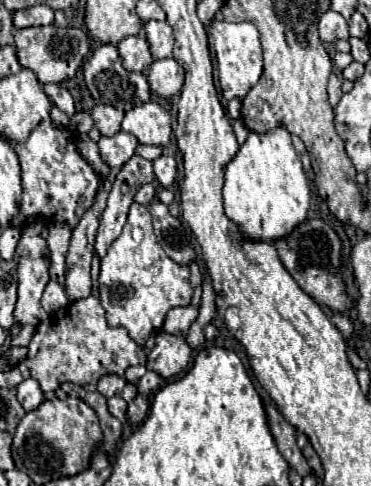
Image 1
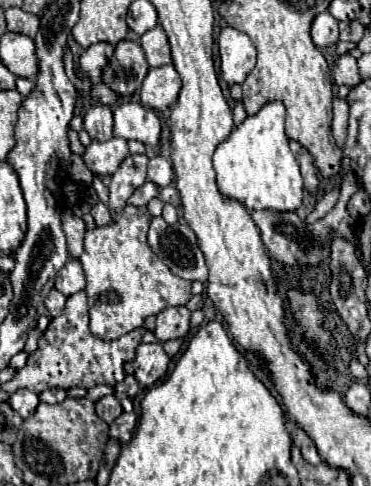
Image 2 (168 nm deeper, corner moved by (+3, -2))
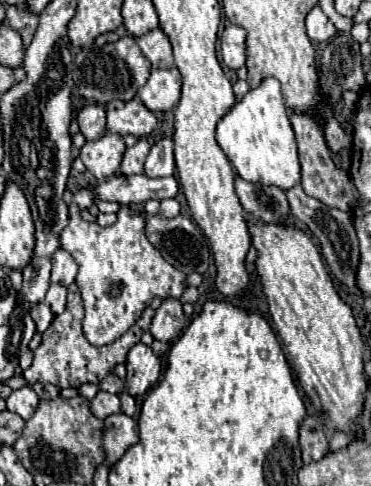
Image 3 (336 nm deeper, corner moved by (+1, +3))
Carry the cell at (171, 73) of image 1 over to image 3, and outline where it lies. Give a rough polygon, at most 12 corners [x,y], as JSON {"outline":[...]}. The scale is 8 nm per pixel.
{"outline":[[177,67],[153,69],[137,91],[151,111],[169,111],[179,103]]}

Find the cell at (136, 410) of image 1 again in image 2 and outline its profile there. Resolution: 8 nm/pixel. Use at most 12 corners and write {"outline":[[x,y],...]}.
{"outline":[[123,412],[109,424],[109,436],[127,444],[133,436],[137,416]]}

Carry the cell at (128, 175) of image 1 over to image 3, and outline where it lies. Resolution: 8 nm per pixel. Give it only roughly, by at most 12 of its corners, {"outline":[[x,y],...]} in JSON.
{"outline":[[147,139],[125,151],[119,173],[143,173],[151,145]]}

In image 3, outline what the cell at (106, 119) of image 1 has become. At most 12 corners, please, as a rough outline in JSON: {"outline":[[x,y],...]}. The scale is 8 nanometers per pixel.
{"outline":[[87,105],[77,123],[87,141],[107,131],[105,109]]}

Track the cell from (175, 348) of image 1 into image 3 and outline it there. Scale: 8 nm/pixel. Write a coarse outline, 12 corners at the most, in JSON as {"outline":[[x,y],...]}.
{"outline":[[149,345],[129,351],[125,389],[147,393],[161,373],[161,359]]}

